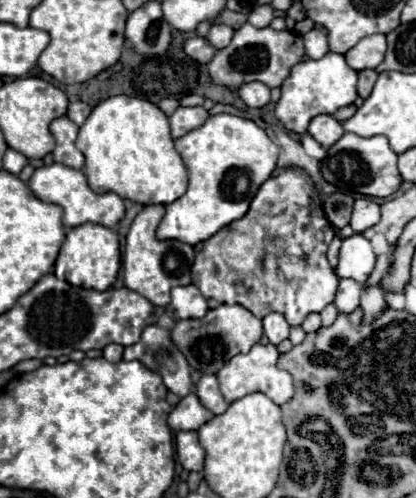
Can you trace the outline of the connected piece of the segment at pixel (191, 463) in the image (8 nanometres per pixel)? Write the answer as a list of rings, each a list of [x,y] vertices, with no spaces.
[[[177,432],[175,442],[181,466],[189,472],[201,472],[205,462],[205,450],[199,444],[197,432]]]

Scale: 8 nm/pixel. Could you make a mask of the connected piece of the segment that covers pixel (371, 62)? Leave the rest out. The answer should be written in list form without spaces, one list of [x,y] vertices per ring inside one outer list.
[[[373,34],[373,36],[365,36],[363,40],[359,40],[347,54],[345,60],[349,64],[349,68],[361,72],[365,68],[377,68],[387,52],[387,40],[385,34]]]

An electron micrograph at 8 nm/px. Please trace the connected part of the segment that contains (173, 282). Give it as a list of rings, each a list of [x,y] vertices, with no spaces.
[[[163,204],[145,206],[133,220],[129,234],[127,234],[127,246],[123,256],[123,274],[125,274],[125,286],[145,296],[155,306],[167,306],[171,296],[169,290],[173,286],[185,286],[191,282],[189,272],[191,264],[195,260],[195,252],[191,244],[179,242],[179,240],[157,240],[155,230],[165,214]]]

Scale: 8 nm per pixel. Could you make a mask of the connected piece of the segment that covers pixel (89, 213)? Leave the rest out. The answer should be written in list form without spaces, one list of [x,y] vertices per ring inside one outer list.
[[[51,164],[51,166],[41,166],[33,172],[31,180],[29,180],[29,188],[31,192],[43,200],[43,202],[51,202],[51,204],[59,204],[63,208],[63,224],[73,228],[73,226],[81,226],[85,222],[93,222],[93,224],[105,224],[107,228],[113,228],[123,216],[125,216],[125,204],[123,198],[119,198],[113,192],[107,194],[97,194],[89,188],[87,178],[81,170],[63,166],[63,164]]]

